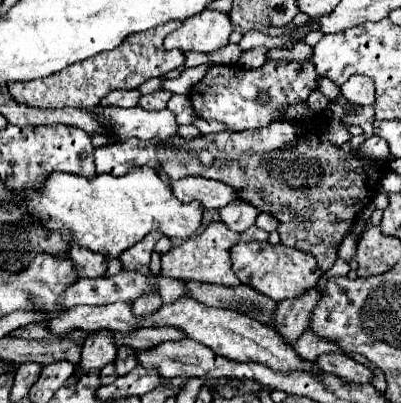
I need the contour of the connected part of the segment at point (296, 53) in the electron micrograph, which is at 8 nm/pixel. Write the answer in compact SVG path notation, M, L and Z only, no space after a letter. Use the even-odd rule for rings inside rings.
M302 39L292 43L286 49L270 49L268 51L270 59L284 59L284 61L306 61L312 59L312 47Z

